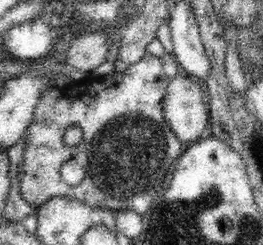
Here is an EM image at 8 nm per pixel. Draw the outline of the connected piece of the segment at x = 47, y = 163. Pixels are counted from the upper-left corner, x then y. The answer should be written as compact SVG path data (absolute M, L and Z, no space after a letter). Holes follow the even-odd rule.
M147 53L140 61L129 65L124 72L114 72L97 79L88 76L80 81L75 79L62 88L46 88L36 102L32 121L23 135L26 149L19 173L22 199L37 209L42 203L63 195L94 209L104 208L114 212L134 210L138 215L144 215L156 191L160 189L168 169L174 167L175 161L183 155L185 149L185 145L172 132L172 128L162 116L162 105L170 80L162 69L160 58ZM70 125L80 126L83 131L82 141L74 147L69 147L62 140ZM68 159L75 159L84 167L84 179L75 186L66 184L60 174L60 167Z

